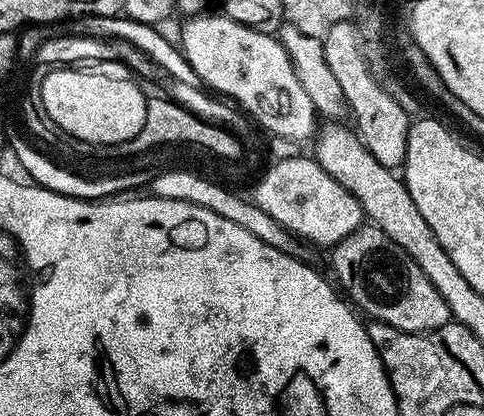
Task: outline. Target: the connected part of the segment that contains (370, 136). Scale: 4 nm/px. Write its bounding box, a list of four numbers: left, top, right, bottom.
[323,21,410,170]

